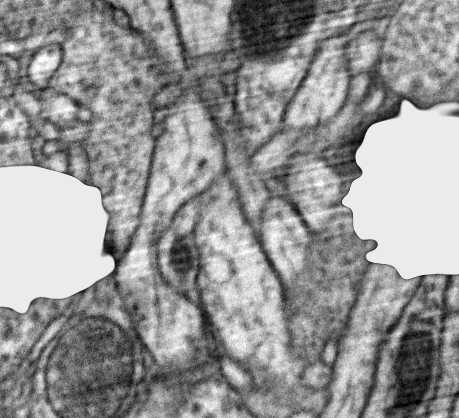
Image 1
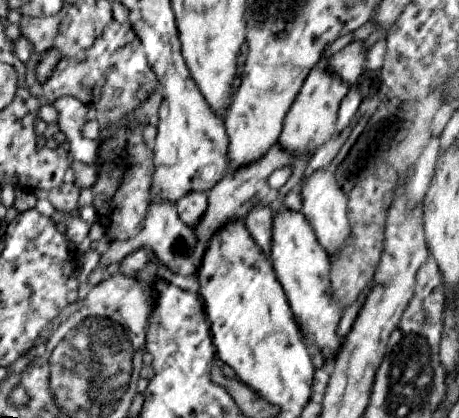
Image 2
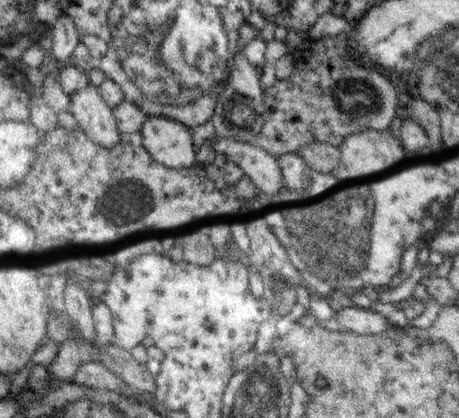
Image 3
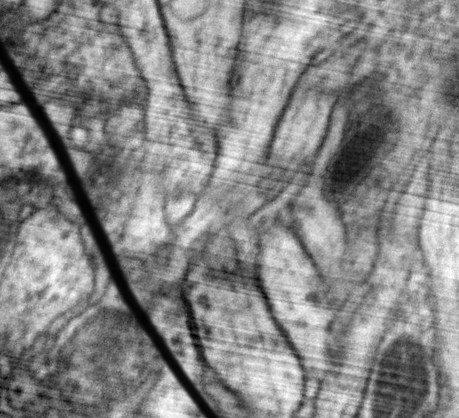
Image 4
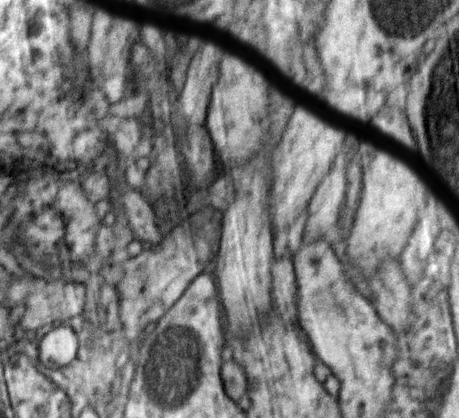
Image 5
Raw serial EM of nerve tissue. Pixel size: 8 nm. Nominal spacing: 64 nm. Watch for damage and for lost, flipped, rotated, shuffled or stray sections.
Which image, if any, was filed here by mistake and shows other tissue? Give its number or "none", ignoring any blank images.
3

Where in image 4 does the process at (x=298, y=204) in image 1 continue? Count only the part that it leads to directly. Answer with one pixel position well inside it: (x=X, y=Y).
(x=318, y=223)

